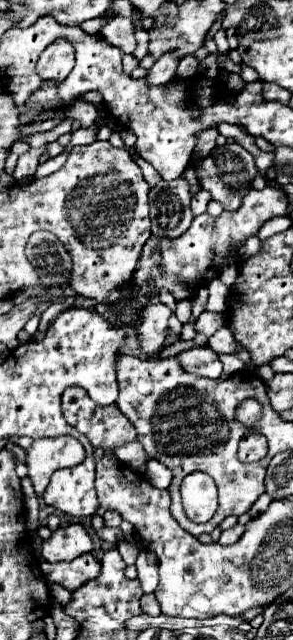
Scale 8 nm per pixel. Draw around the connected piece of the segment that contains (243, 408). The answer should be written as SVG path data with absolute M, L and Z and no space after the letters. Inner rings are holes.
M246 399L235 412L235 420L241 421L243 425L255 423L257 417L261 417L261 404L255 399Z

